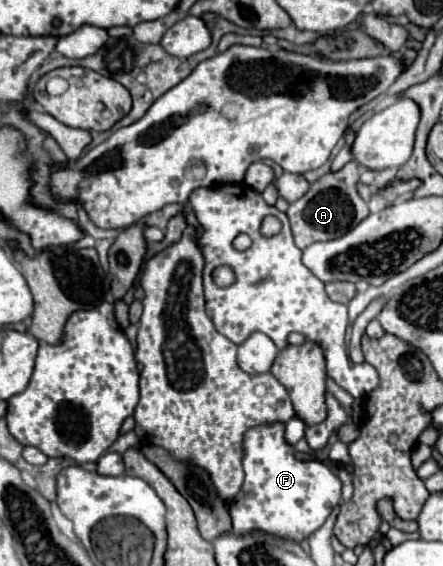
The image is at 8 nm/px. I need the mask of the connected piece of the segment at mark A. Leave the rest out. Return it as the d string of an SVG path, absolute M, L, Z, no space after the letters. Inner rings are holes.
M348 162L342 170L324 174L310 186L306 196L290 204L286 214L290 218L292 234L298 248L304 250L312 242L340 238L368 216L368 204L360 198L356 184L358 184L358 164Z

